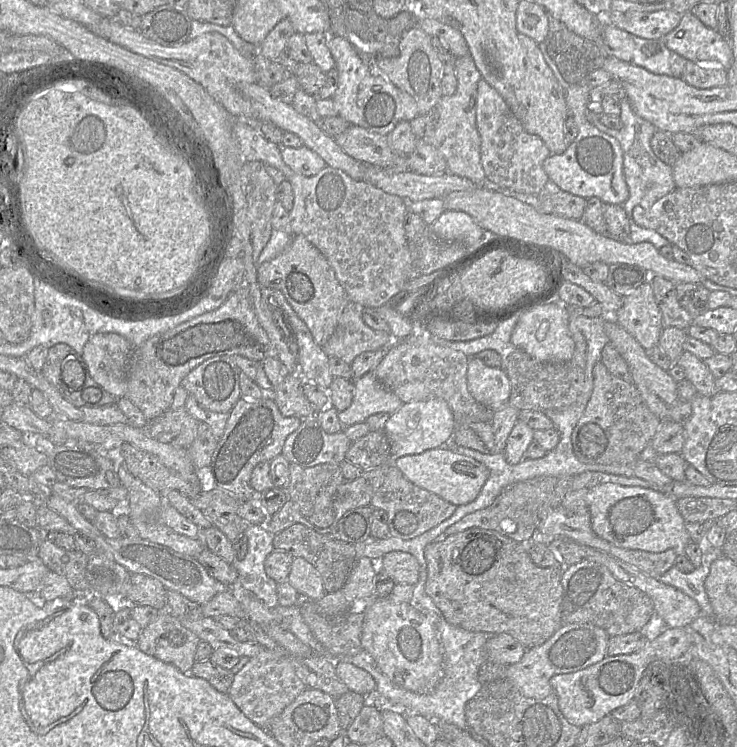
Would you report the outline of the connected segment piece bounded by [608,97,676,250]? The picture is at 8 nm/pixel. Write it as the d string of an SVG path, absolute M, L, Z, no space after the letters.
M626 97L620 99L620 107L620 119L623 127L620 130L609 130L608 135L615 138L623 150L623 174L629 190L629 197L622 206L630 222L629 238L633 244L649 242L659 250L663 246L669 245L670 242L656 231L636 224L633 210L636 206L641 206L645 211L648 211L656 201L676 189L672 167L661 161L651 149L651 138L658 129L649 121L639 117L633 111Z

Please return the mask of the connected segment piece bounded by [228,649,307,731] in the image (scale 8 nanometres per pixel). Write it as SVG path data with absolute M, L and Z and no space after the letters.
M262 649L259 654L250 658L239 672L234 674L228 695L246 717L267 731L269 722L306 688L306 685L296 675L288 658L276 655L268 649Z

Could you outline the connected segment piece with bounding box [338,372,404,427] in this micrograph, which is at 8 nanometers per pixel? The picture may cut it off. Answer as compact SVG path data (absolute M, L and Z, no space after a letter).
M373 372L354 380L355 395L352 404L338 413L344 427L366 422L377 413L393 414L404 404L391 390L384 387Z

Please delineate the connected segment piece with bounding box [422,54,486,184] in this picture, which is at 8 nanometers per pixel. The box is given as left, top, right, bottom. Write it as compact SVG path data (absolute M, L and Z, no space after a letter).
M470 54L456 59L454 64L457 88L452 96L442 96L435 106L437 123L431 132L426 132L422 141L434 146L447 163L447 171L451 174L466 177L476 184L486 181L481 164L481 139L476 126L477 85L482 79L481 74Z

